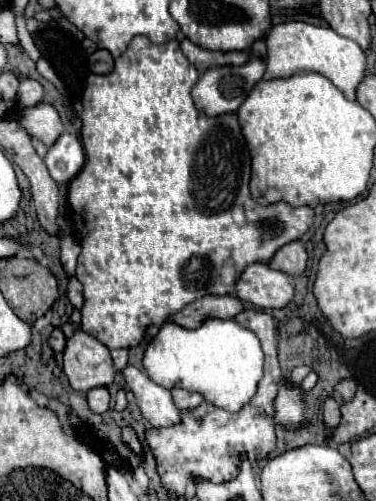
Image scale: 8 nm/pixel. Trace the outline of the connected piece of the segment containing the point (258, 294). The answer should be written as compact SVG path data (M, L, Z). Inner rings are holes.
M253 263L237 281L237 297L261 309L283 309L295 295L291 277L265 263Z

